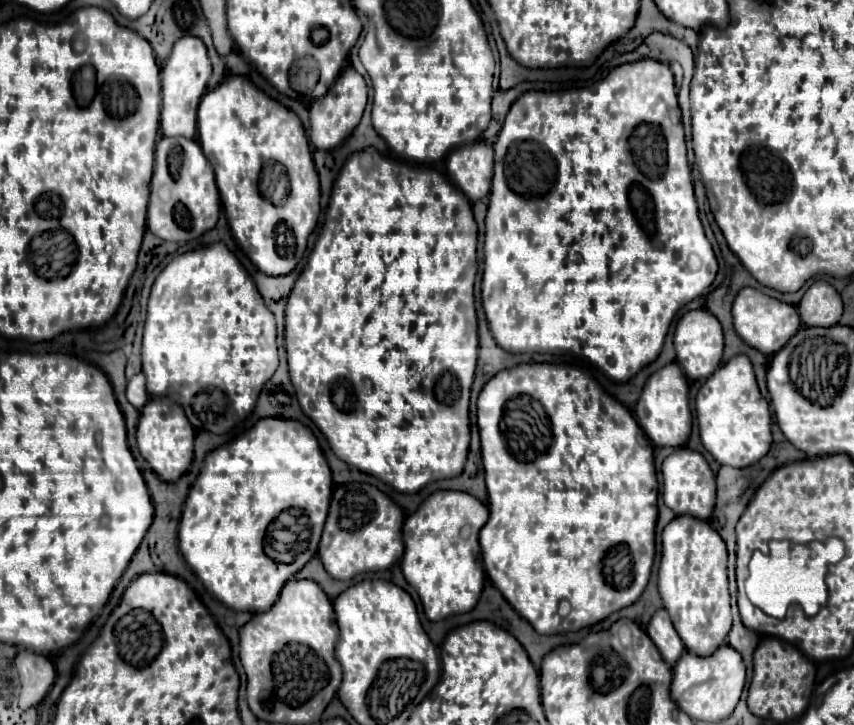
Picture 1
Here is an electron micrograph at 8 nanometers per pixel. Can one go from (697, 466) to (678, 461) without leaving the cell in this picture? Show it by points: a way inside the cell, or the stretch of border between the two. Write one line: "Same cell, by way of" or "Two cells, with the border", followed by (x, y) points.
Same cell, by way of (693, 458)

